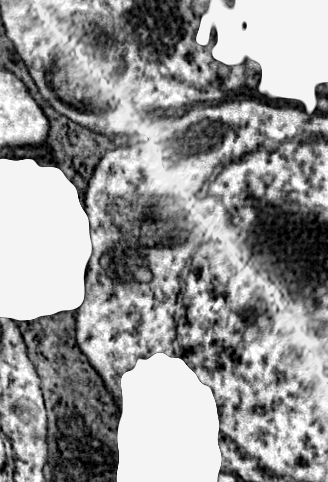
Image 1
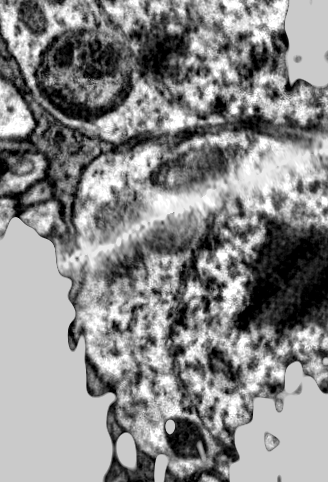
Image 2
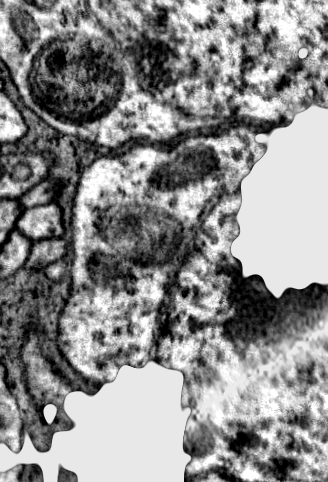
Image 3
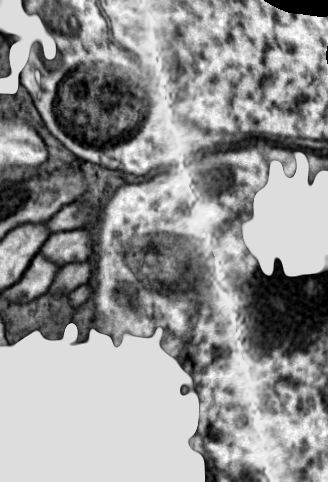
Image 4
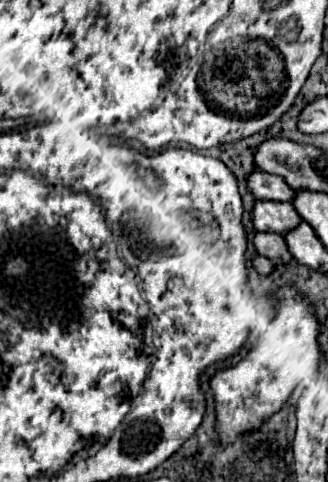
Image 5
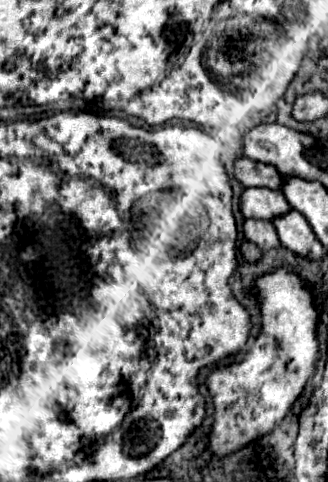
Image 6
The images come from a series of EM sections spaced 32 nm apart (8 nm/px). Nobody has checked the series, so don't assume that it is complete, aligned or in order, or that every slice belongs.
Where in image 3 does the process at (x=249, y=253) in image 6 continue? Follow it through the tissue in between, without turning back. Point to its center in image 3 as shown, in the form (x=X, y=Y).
(x=56, y=271)

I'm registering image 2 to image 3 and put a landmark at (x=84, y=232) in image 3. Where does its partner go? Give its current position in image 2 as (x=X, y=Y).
(x=89, y=230)

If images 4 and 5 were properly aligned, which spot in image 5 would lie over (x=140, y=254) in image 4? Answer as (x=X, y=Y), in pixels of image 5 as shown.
(x=204, y=228)

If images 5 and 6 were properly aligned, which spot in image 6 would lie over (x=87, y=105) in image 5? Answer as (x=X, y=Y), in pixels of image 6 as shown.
(x=91, y=79)

